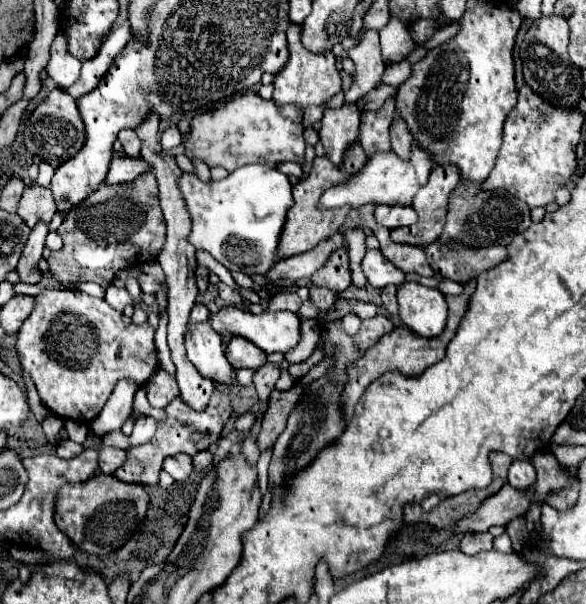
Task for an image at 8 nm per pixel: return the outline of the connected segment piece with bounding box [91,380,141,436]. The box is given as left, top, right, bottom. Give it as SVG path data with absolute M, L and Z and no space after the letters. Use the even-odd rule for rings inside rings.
M119 380L113 394L109 396L105 408L97 416L97 420L91 422L91 430L95 436L103 436L109 430L121 428L121 424L129 418L133 412L133 396L141 386L133 380Z

